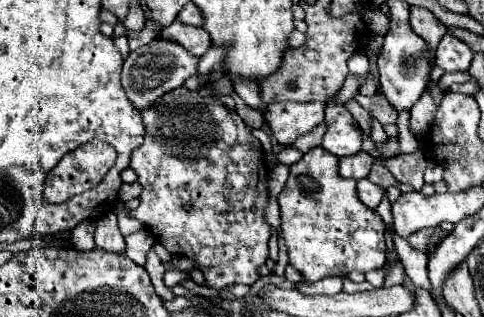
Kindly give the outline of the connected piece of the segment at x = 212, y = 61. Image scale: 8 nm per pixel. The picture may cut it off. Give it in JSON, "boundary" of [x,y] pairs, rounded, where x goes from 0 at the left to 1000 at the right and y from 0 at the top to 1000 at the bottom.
{"boundary":[[[444,142],[411,186],[411,230],[407,237],[428,237],[440,211],[448,211],[461,192],[461,155],[444,155]]]}

